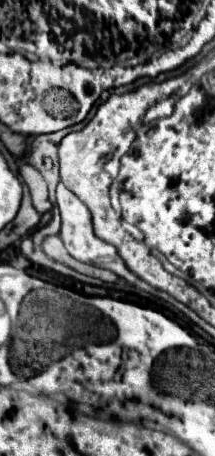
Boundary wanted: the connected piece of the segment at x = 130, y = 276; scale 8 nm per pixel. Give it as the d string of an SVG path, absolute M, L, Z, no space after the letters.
M58 183L58 187L56 187L56 201L58 201L58 207L60 207L60 215L62 215L60 239L64 241L68 253L70 253L74 259L84 261L84 263L90 263L90 265L96 265L96 267L102 267L102 269L110 269L110 271L114 271L118 277L126 279L130 285L134 285L134 287L138 287L138 289L144 289L144 291L148 291L148 293L152 293L152 295L156 295L156 297L160 297L160 299L172 303L173 307L178 307L178 309L182 307L180 301L176 301L174 297L170 297L170 295L164 293L164 291L154 289L152 285L148 285L146 281L142 281L140 277L136 277L132 271L128 271L128 267L124 265L124 261L118 257L116 249L114 249L110 243L106 243L106 241L102 241L102 239L98 239L98 237L94 235L88 207L86 207L74 193L70 193L70 191L64 187L64 183Z

